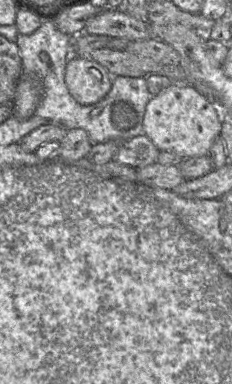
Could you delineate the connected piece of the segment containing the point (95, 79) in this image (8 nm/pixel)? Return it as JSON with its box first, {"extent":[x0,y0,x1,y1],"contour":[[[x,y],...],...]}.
{"extent":[65,56,113,105],"contour":[[[71,56],[65,69],[65,83],[79,104],[93,105],[109,93],[113,76],[94,60]]]}

